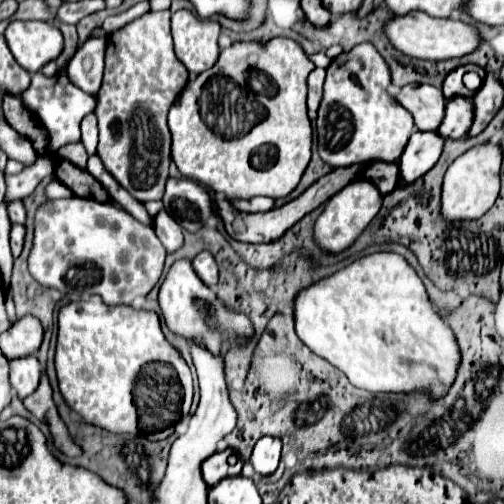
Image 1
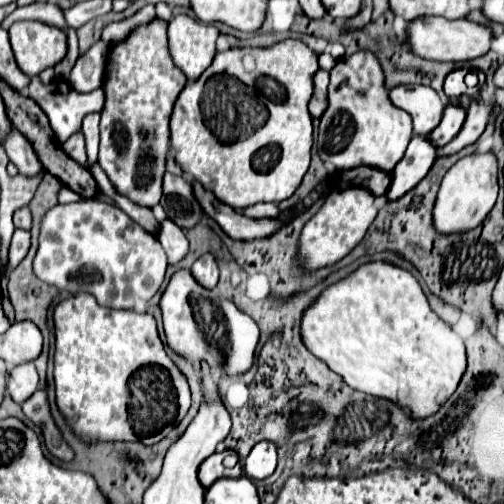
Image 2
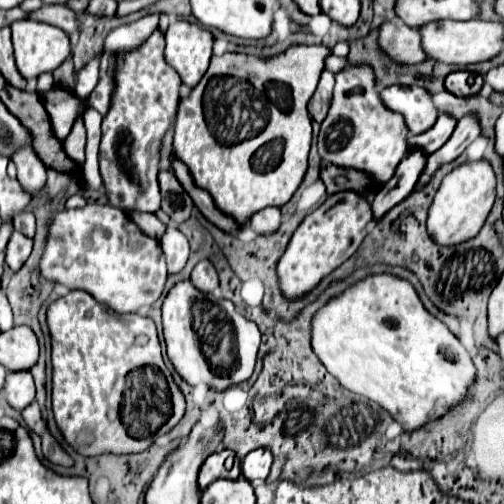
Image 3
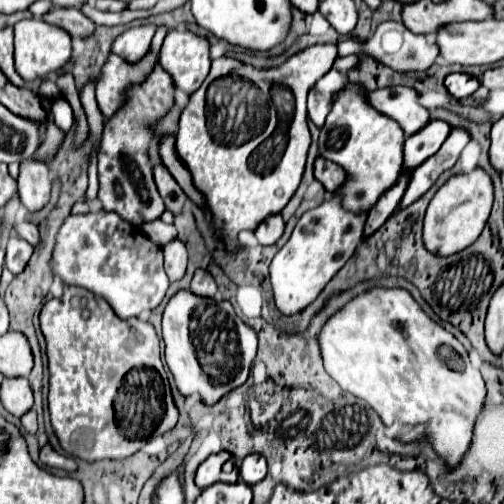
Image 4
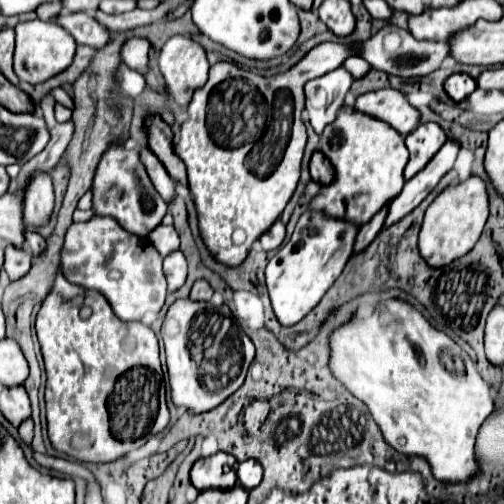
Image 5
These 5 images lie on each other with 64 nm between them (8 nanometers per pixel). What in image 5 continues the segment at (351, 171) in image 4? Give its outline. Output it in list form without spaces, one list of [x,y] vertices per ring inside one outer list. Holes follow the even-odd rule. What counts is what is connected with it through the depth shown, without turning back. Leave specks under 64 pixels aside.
[[[342,106],[338,118],[326,126],[320,136],[318,148],[332,164],[334,180],[320,188],[320,192],[308,202],[306,210],[322,212],[328,218],[348,220],[360,228],[400,194],[404,186],[408,148],[404,138],[390,124],[362,112],[354,112],[350,106]]]

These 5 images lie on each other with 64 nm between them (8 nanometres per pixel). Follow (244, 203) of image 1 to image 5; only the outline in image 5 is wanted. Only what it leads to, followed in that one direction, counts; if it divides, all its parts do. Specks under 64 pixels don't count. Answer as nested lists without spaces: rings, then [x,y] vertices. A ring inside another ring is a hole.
[[[276,220],[274,222],[274,226],[260,238],[260,246],[268,252],[268,250],[276,250],[282,242],[284,242],[284,238],[286,238],[286,226],[280,222],[280,220]]]

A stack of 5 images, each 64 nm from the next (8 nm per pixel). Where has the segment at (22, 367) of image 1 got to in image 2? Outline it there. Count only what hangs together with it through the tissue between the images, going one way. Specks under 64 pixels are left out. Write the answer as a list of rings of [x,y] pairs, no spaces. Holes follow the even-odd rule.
[[[32,362],[20,364],[10,370],[8,376],[8,394],[16,404],[22,404],[38,390],[38,374]]]

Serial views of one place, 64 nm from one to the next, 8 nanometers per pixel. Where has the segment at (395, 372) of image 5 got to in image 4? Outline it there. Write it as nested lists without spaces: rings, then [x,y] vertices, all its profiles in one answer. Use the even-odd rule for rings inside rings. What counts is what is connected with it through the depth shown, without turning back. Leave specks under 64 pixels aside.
[[[374,288],[354,298],[324,324],[320,350],[326,372],[346,392],[366,400],[384,426],[398,426],[396,438],[400,442],[410,444],[426,440],[444,462],[446,470],[460,466],[470,448],[476,418],[486,402],[486,386],[480,370],[472,366],[466,348],[448,330],[430,320],[430,316],[406,290]]]

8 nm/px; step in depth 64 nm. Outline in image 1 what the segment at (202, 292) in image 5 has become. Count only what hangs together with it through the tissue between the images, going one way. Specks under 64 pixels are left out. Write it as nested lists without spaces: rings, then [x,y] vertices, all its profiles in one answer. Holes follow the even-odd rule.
[[[200,252],[194,262],[194,272],[198,274],[198,278],[206,284],[206,286],[212,286],[218,282],[218,266],[216,266],[216,260],[210,252]]]

